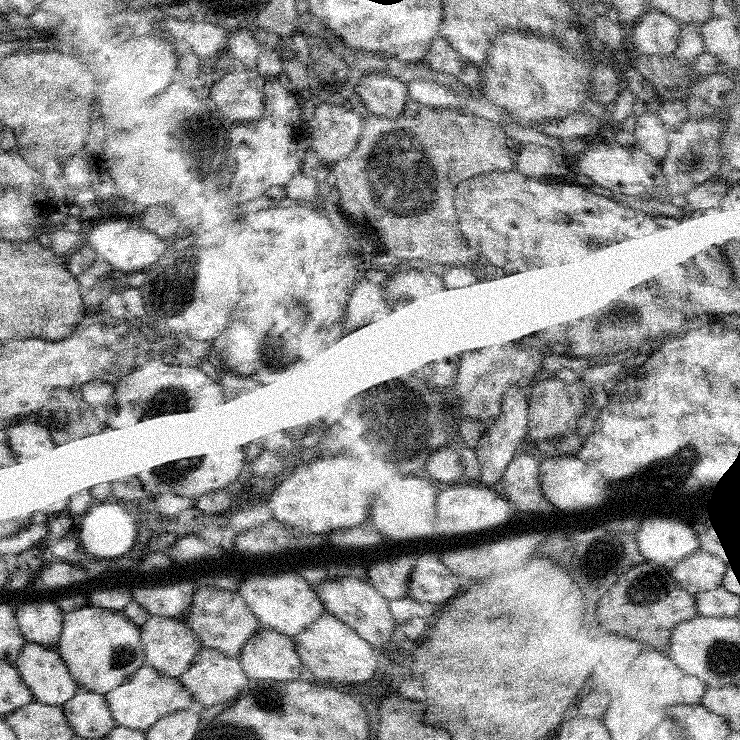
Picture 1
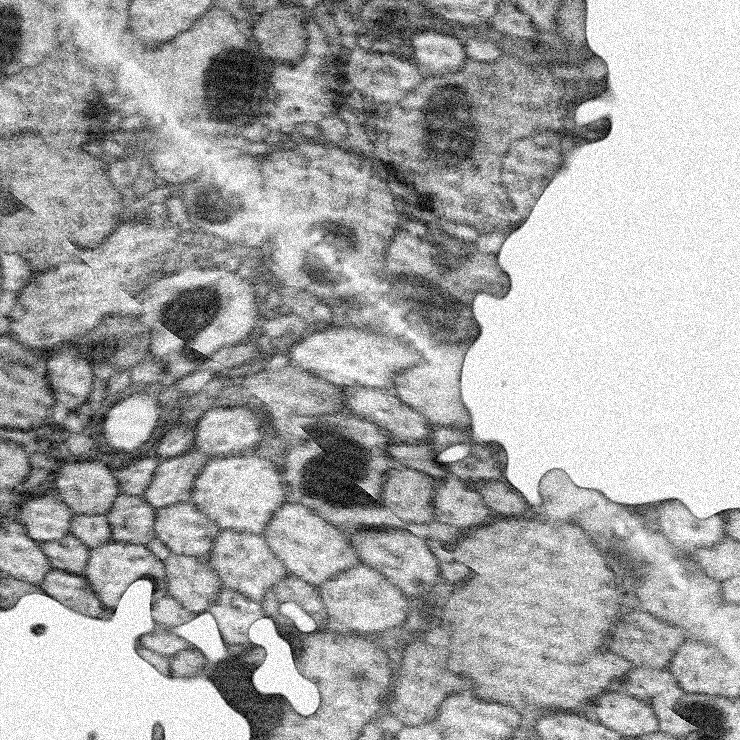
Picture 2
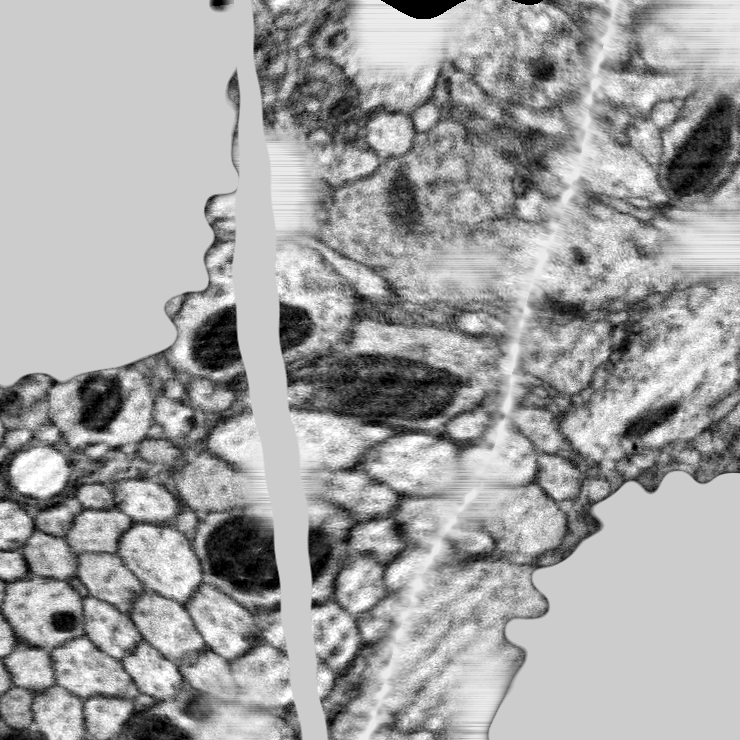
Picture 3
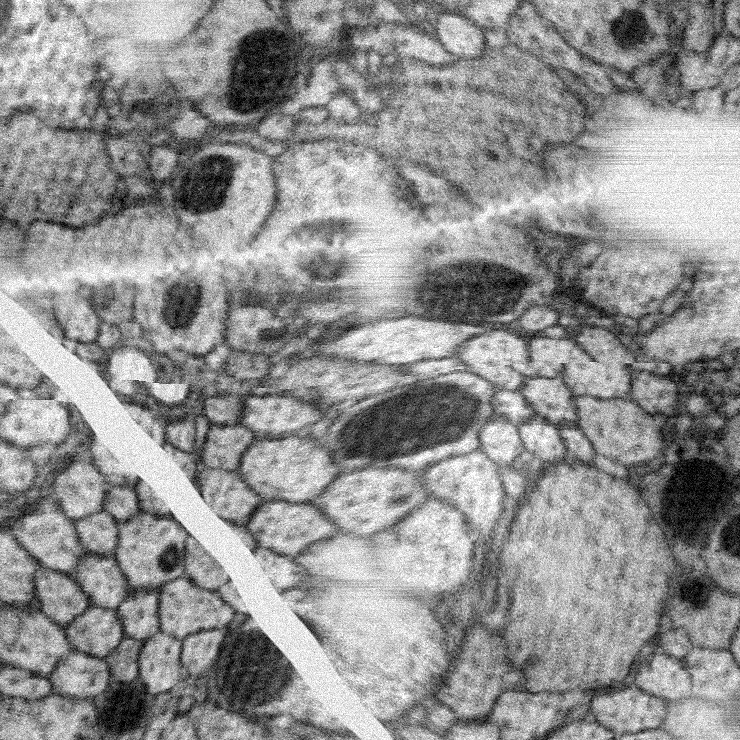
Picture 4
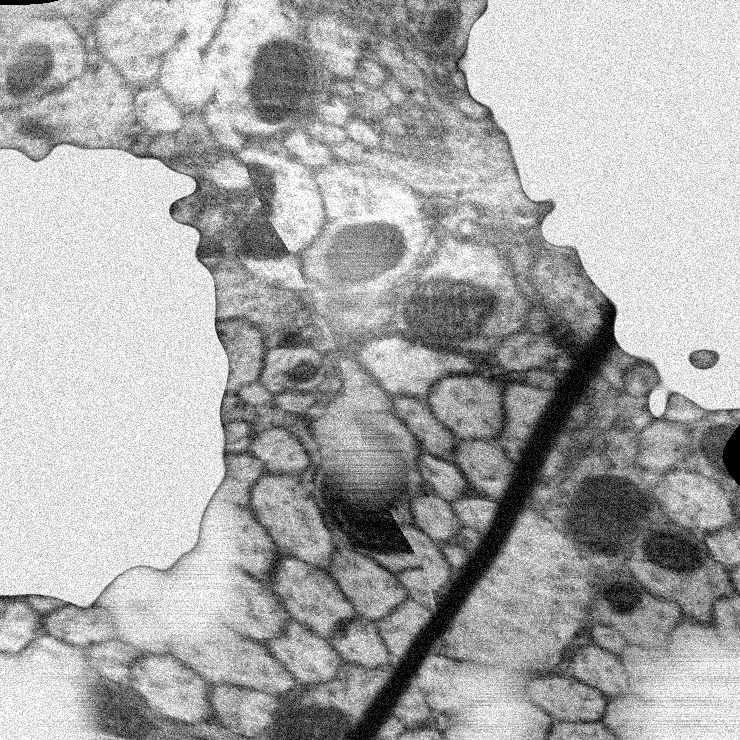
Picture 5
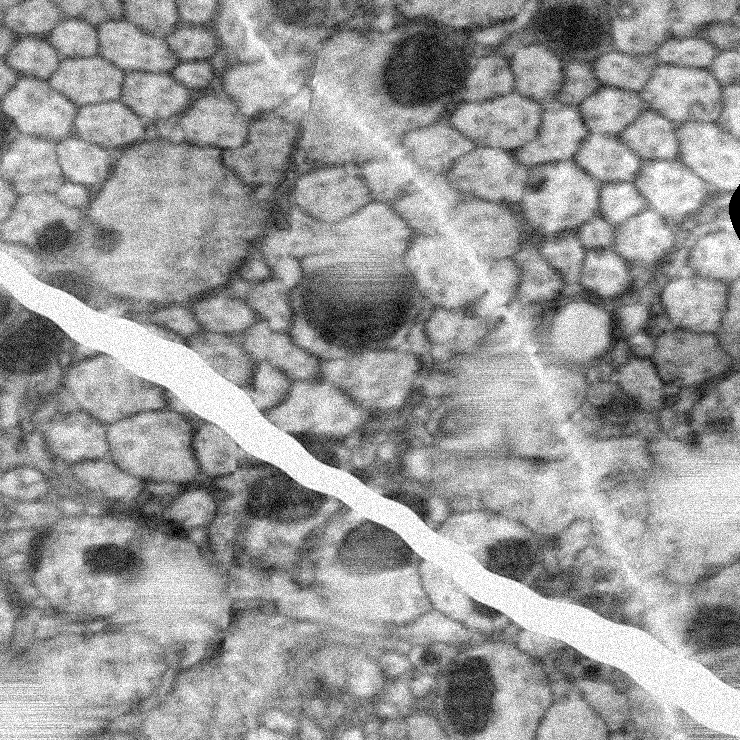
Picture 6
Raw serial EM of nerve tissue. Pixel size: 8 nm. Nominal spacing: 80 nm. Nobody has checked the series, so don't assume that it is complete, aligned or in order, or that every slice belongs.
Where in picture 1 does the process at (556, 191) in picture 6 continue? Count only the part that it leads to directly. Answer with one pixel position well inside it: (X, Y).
(102, 649)

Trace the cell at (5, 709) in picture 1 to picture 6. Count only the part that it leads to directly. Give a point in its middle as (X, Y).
(649, 137)

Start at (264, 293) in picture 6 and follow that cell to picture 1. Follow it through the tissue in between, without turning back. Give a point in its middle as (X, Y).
(391, 569)

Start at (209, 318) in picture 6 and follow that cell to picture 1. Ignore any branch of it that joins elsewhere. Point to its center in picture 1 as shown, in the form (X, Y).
(433, 581)

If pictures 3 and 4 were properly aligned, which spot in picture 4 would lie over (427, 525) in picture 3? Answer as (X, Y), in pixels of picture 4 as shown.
(536, 399)

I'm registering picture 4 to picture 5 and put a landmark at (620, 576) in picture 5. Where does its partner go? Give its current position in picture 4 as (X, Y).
(698, 568)

